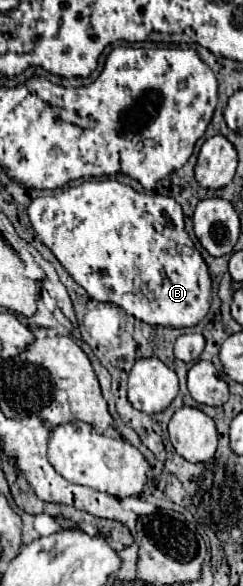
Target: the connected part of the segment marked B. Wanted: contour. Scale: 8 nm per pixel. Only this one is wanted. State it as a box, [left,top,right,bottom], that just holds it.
[27,179,213,327]

